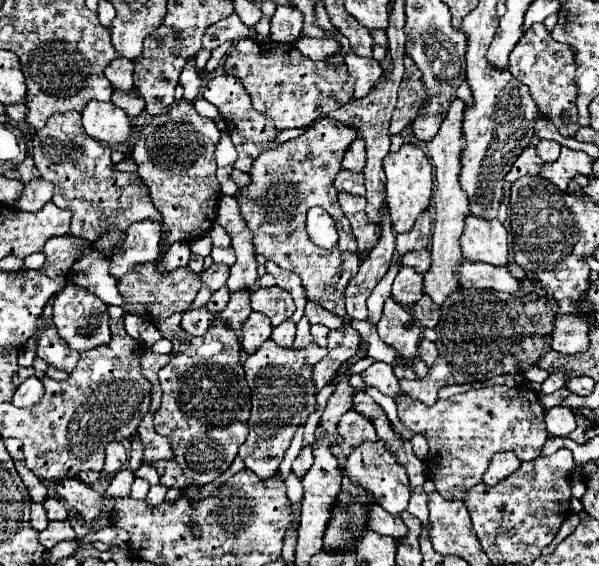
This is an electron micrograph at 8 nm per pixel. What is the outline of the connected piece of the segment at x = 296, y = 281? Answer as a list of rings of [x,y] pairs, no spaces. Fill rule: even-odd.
[[[267,261],[264,266],[276,278],[276,284],[292,294],[292,298],[296,302],[296,312],[290,318],[292,318],[292,322],[300,322],[300,318],[304,316],[304,306],[306,306],[306,296],[304,296],[304,288],[300,284],[300,278],[294,276],[292,272],[282,270],[280,266],[276,266],[272,261]]]

